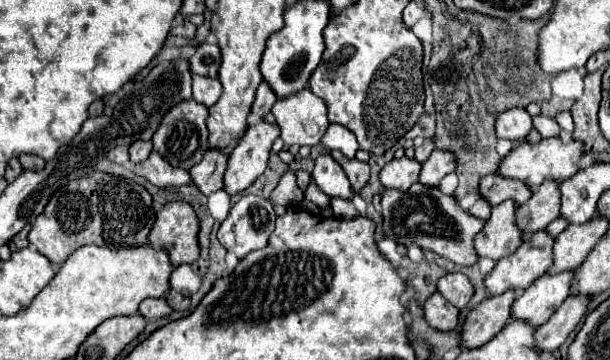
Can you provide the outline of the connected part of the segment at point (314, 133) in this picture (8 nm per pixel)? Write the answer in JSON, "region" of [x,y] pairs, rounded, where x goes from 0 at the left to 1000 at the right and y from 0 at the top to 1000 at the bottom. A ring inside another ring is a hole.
{"region":[[[508,247],[479,258],[449,286],[446,319],[459,353],[466,403],[521,403],[538,358],[534,286],[518,269]]]}

